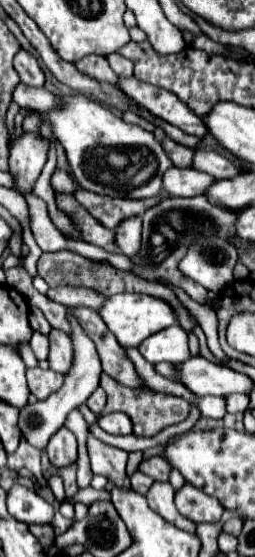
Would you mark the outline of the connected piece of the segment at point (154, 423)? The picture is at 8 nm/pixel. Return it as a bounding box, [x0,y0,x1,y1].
[99,373,189,437]

